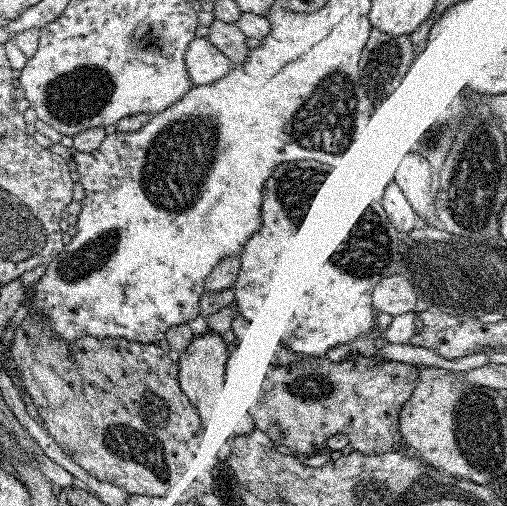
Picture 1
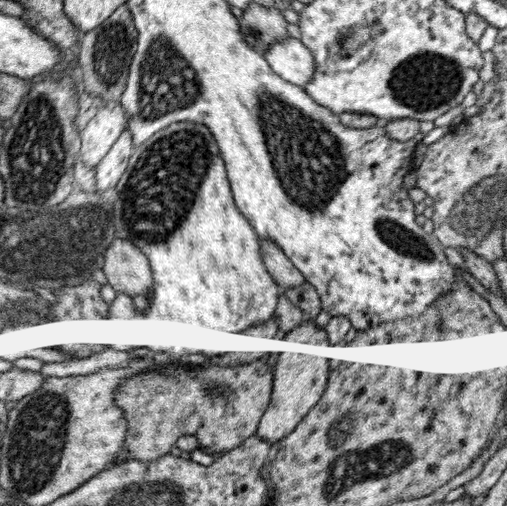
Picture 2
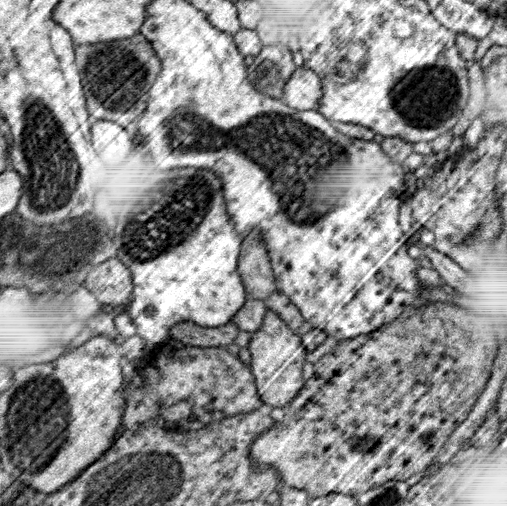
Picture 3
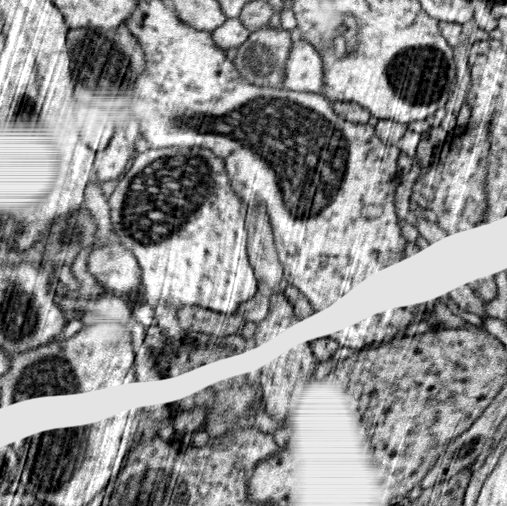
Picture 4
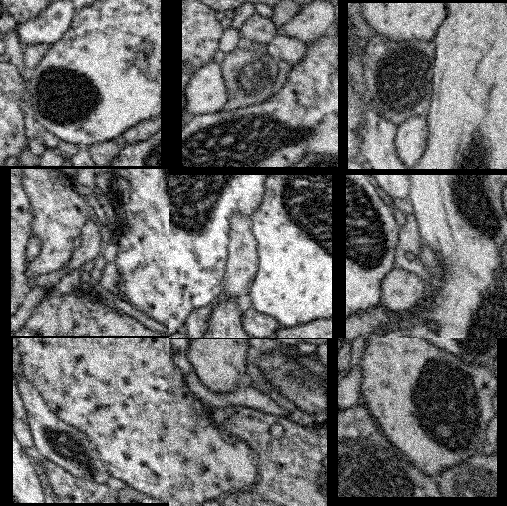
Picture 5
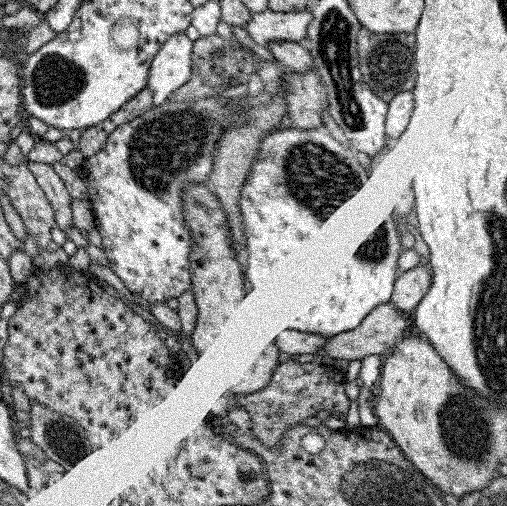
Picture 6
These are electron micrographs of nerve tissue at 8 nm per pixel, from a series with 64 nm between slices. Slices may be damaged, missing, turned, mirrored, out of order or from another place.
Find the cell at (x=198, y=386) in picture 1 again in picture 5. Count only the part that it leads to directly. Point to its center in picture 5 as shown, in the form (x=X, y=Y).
(x=219, y=353)

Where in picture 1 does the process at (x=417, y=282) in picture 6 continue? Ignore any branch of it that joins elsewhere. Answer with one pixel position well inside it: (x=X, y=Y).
(x=394, y=296)

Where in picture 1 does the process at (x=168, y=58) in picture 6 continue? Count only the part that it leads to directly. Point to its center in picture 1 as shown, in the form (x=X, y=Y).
(x=205, y=62)

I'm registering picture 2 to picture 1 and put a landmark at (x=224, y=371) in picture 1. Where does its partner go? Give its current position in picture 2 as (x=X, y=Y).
(x=277, y=386)

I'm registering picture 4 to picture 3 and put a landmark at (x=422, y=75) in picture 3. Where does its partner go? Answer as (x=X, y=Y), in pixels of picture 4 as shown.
(x=411, y=55)

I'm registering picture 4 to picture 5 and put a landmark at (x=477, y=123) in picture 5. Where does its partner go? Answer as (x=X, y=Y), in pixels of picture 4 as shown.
(x=24, y=105)

